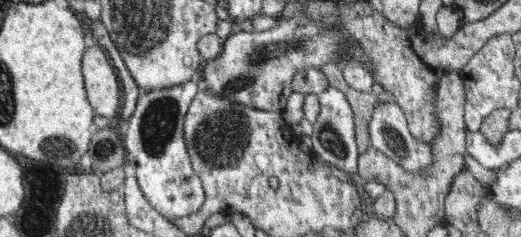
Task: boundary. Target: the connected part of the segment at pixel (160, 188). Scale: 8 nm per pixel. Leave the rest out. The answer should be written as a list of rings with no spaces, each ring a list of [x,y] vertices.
[[[191,81],[175,88],[158,88],[155,93],[151,90],[149,95],[141,92],[135,115],[127,123],[129,129],[122,135],[127,165],[135,168],[137,182],[149,204],[167,220],[193,216],[206,201],[203,182],[191,164],[184,135],[187,109],[199,89],[199,82]]]

